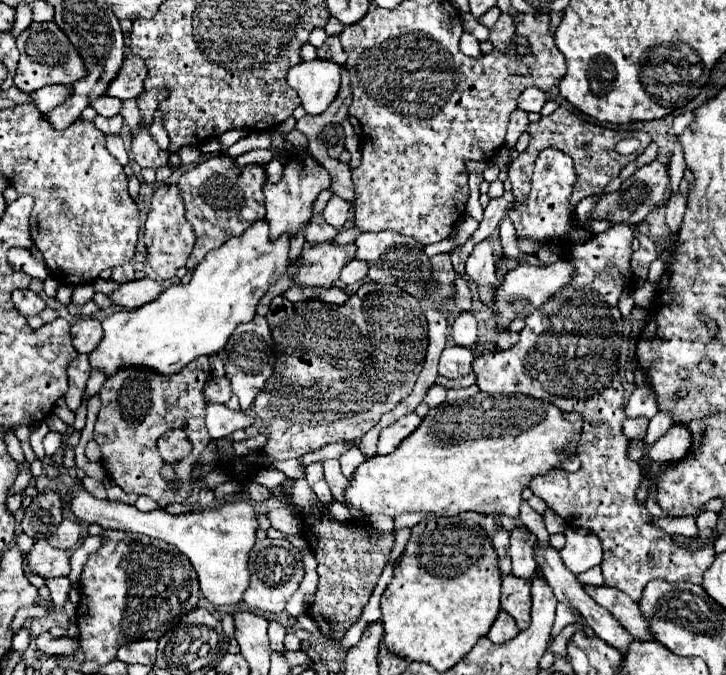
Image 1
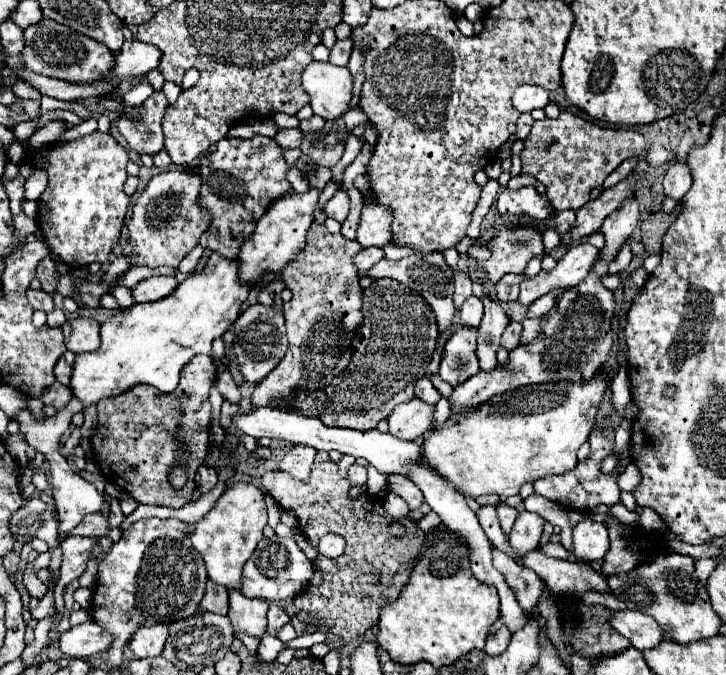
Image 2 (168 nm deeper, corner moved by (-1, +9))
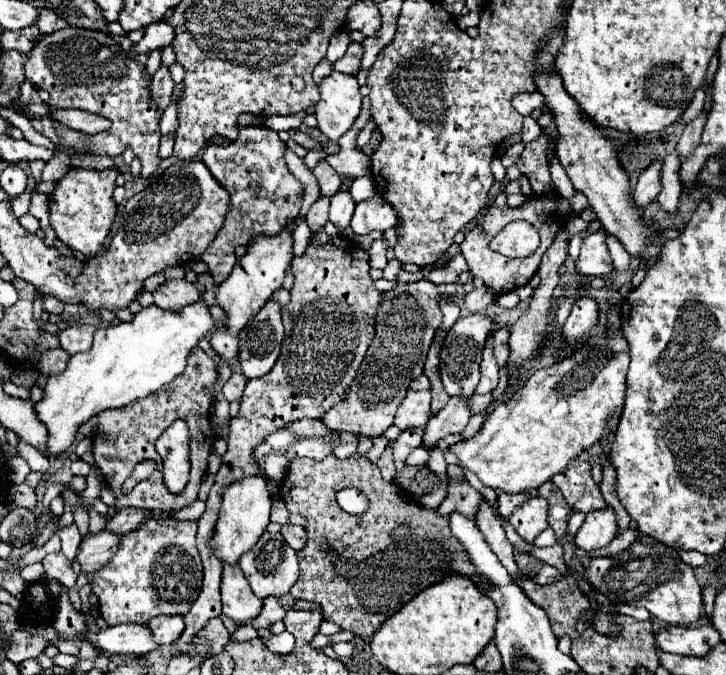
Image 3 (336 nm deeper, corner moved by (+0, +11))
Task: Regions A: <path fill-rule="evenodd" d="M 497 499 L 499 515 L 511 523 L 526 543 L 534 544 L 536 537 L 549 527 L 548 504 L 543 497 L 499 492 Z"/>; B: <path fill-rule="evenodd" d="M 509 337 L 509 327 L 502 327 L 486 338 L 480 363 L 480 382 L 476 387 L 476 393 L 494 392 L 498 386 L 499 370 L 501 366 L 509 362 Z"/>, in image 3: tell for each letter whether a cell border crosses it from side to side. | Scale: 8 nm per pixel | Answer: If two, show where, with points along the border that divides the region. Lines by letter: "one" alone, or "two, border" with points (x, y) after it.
A: two, border (530, 495), (509, 515), (508, 519)
B: two, border (494, 332), (492, 352), (495, 361), (500, 366)

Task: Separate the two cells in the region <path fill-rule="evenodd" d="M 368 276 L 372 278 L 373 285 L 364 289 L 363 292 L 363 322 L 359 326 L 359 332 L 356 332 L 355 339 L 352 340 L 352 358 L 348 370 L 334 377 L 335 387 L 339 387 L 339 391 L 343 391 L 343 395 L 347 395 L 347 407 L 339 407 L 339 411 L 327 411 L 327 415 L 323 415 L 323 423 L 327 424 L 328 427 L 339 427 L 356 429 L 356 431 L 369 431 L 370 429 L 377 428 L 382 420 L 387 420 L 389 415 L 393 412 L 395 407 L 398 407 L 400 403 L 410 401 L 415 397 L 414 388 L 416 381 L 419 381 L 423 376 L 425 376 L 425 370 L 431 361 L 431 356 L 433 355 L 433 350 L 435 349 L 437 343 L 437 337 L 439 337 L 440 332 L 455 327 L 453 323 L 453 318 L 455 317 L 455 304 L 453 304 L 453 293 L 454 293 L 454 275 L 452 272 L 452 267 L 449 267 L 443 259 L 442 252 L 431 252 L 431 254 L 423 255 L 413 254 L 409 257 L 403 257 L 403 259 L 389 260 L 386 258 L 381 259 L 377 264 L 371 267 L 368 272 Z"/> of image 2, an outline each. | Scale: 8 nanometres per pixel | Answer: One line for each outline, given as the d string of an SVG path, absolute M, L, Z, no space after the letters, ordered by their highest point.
M431 252L428 255L423 255L423 253L413 254L409 257L403 257L403 259L397 259L397 261L383 258L373 265L368 273L373 281L381 278L393 279L421 294L435 313L439 332L455 327L453 323L456 314L455 304L453 304L454 275L452 267L445 263L442 252Z
M389 278L374 280L372 286L364 289L362 300L364 318L359 332L356 332L355 339L352 340L350 366L342 375L334 377L335 387L339 387L343 395L347 395L347 407L339 407L339 411L327 411L327 415L323 415L321 421L328 427L369 431L377 428L382 420L387 420L400 403L413 399L416 381L425 376L440 334L435 313L428 306L427 300L399 281Z

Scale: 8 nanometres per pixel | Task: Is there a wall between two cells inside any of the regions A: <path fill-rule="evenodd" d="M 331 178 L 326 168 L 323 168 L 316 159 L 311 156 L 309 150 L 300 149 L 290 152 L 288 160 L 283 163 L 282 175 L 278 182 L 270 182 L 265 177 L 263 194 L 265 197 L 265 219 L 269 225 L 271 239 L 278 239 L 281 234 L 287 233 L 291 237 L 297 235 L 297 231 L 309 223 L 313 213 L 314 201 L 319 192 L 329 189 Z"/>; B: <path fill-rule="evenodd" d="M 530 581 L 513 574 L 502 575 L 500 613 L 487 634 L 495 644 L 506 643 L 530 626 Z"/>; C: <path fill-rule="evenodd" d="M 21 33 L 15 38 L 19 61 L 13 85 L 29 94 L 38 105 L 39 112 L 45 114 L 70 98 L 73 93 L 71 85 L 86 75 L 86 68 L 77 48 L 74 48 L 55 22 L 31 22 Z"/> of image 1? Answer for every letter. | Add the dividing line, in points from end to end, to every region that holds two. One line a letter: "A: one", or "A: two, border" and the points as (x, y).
A: one
B: two, border (501, 609), (507, 613), (520, 630)
C: two, border (70, 85), (51, 83), (35, 89), (29, 94)

